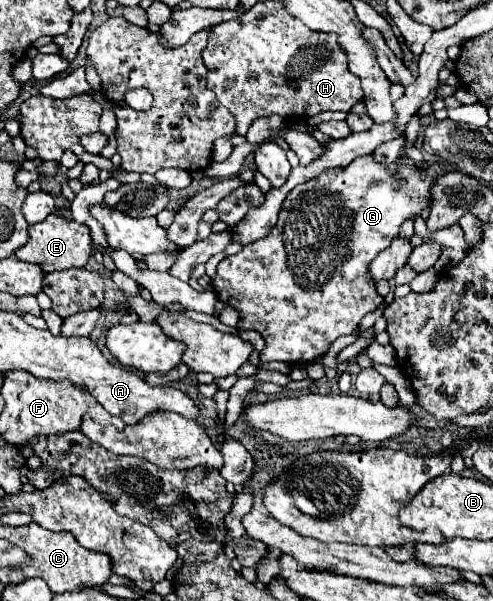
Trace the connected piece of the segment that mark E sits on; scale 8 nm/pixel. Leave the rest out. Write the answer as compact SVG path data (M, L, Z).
M52 213L42 223L28 227L28 241L16 251L16 257L28 263L38 265L44 273L60 271L60 269L72 269L72 267L84 267L92 249L90 229L86 225L80 225L76 221L66 221L60 215Z

